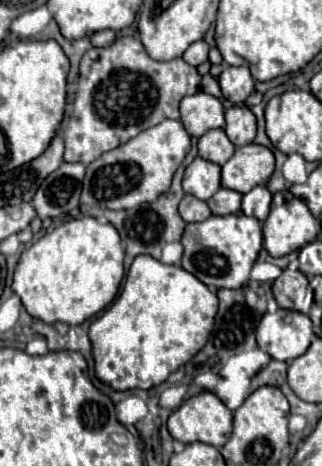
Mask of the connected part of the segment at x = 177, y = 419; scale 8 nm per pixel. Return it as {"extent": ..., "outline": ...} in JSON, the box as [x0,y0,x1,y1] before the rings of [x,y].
{"extent":[167,391,233,447],"outline":[[[201,391],[199,395],[189,397],[179,409],[175,409],[169,415],[167,427],[169,427],[171,437],[181,441],[181,443],[201,441],[201,443],[207,443],[207,445],[213,445],[213,447],[221,447],[231,437],[231,427],[233,427],[231,419],[233,419],[233,413],[221,403],[221,399],[215,393]]]}

